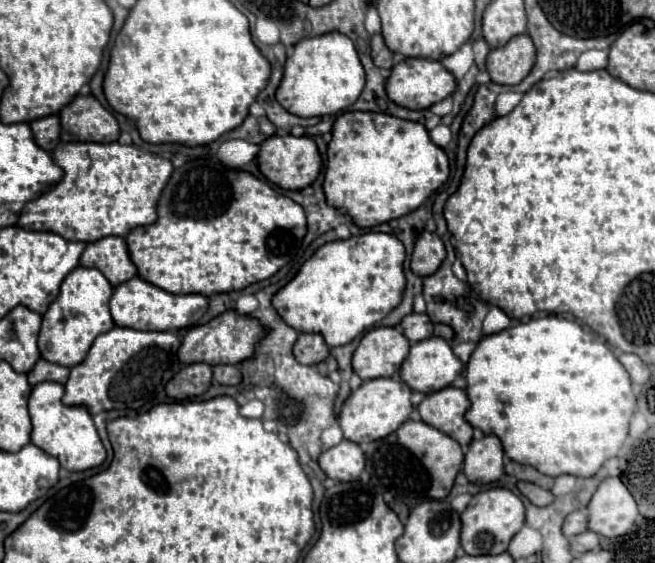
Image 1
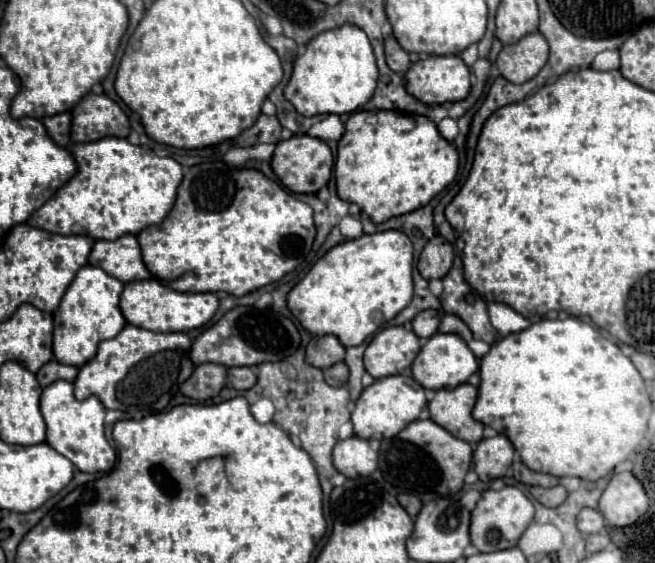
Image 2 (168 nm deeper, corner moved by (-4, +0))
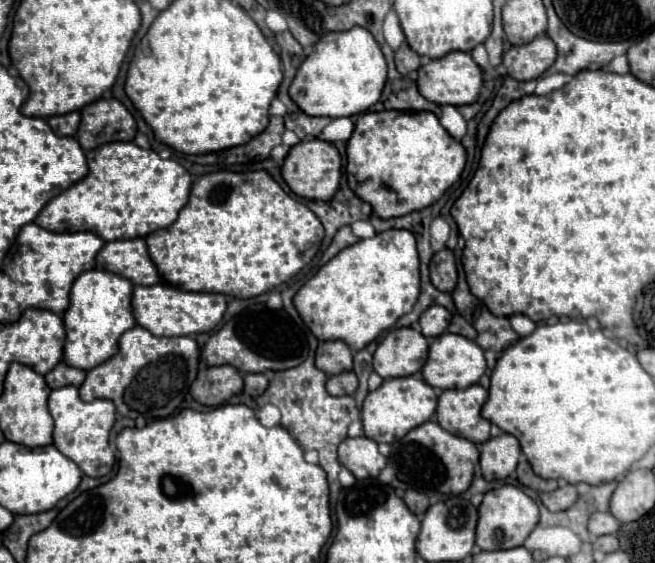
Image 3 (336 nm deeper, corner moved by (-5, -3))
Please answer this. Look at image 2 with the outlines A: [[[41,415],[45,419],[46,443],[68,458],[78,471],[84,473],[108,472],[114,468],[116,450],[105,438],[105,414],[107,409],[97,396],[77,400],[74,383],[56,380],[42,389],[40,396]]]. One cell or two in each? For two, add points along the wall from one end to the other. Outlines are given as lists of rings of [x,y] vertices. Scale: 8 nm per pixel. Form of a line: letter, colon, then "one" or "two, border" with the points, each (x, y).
A: one

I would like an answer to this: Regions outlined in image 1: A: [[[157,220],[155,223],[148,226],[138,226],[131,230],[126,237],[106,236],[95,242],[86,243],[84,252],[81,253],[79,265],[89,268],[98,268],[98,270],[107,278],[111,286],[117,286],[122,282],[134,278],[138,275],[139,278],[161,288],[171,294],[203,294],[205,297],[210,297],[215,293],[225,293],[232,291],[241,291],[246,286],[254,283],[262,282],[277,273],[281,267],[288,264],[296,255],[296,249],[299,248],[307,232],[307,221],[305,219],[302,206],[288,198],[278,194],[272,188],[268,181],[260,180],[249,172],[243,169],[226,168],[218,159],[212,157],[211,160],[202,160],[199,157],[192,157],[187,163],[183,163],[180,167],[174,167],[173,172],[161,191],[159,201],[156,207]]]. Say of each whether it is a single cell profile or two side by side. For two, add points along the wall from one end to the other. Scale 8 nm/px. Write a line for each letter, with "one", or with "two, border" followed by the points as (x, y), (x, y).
A: two, border (125, 237), (128, 255), (136, 268), (137, 274)

